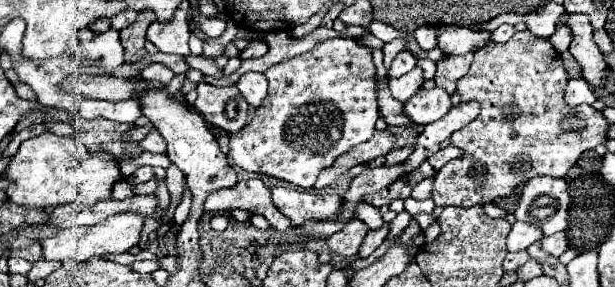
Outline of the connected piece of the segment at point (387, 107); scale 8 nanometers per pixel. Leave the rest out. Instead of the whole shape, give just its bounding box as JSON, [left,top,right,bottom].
[378,83,412,127]

